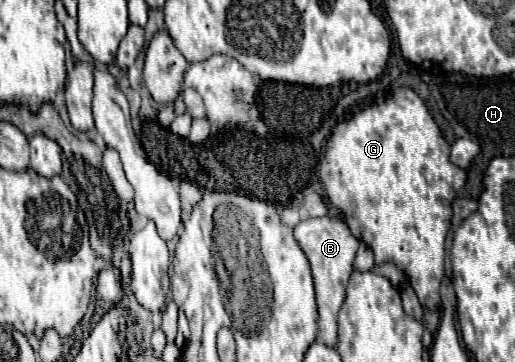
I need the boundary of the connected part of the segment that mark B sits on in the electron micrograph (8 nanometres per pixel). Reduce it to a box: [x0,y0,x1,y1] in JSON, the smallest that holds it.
[294,216,360,346]

